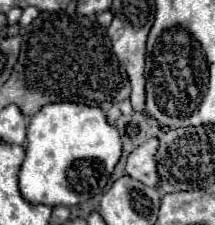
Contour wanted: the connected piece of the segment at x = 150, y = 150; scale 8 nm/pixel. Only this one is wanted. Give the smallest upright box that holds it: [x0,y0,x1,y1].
[127,138,157,188]

